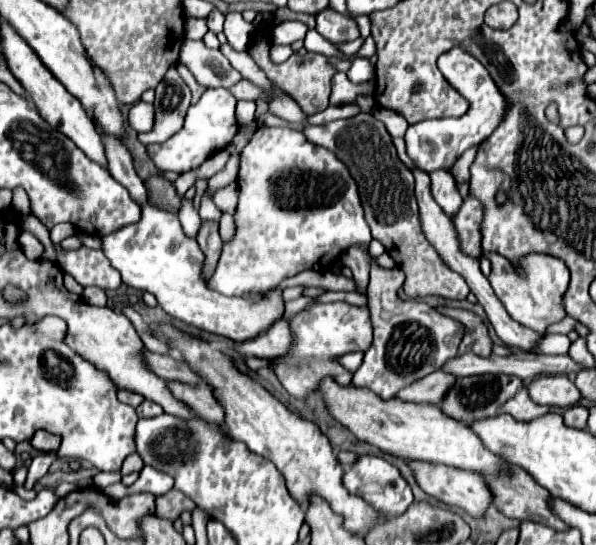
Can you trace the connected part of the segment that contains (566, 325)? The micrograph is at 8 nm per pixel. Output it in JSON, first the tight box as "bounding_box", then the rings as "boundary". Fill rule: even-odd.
{"bounding_box":[546,318,576,334],"boundary":[[[564,318],[562,322],[556,322],[556,324],[552,324],[552,326],[548,326],[546,328],[546,334],[550,332],[550,334],[554,334],[554,332],[558,332],[558,334],[568,334],[572,328],[574,328],[574,324],[576,324],[576,320],[572,320],[572,318]]]}

